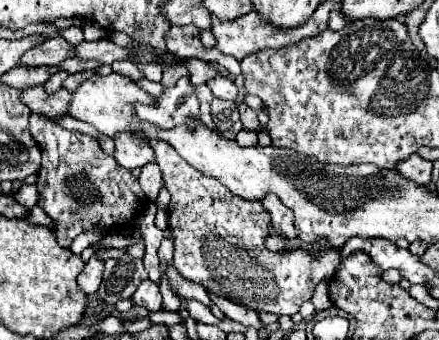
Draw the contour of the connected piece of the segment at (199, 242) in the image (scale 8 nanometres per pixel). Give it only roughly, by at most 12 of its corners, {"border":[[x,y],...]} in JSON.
{"border":[[149,139],[183,277],[293,315],[339,255],[271,251],[269,211]]}

